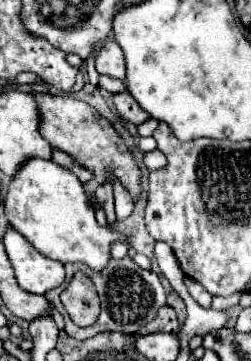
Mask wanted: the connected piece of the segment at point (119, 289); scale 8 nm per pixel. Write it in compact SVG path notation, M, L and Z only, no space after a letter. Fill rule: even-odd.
M124 256L122 260L114 260L114 258L112 258L112 260L108 262L108 266L106 266L104 270L100 270L100 272L94 272L92 268L88 268L86 264L80 262L76 262L76 264L64 264L64 268L66 272L64 283L58 286L58 288L50 290L46 296L48 296L48 300L52 300L52 302L56 304L58 312L64 316L66 332L68 332L70 336L74 336L74 338L84 340L84 338L90 338L90 336L94 336L94 334L98 334L98 332L106 332L106 330L124 332L124 334L136 334L140 328L144 328L148 322L152 322L152 320L156 318L156 314L158 314L158 308L166 304L166 292L164 292L164 288L162 288L162 284L160 284L158 274L152 272L152 270L142 270L130 256ZM76 270L82 270L82 272L92 278L92 282L96 284L96 290L98 290L98 294L100 294L100 298L102 298L100 318L98 318L98 322L96 322L94 326L88 326L88 328L76 326L76 324L70 320L64 304L60 302L60 292L69 284Z

